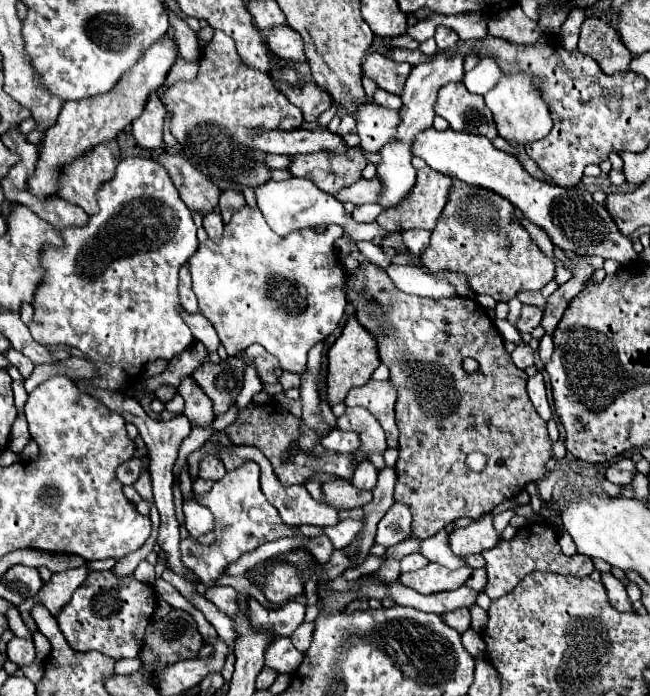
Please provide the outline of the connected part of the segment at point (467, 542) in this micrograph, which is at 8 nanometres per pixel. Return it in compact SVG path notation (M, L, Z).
M488 513L482 519L470 523L468 527L458 527L452 533L448 533L450 549L460 557L478 555L486 549L492 549L498 543L496 529L492 527L492 517L494 515Z

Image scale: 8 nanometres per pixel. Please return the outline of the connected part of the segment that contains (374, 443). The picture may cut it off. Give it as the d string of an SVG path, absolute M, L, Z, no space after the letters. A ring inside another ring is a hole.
M352 407L352 409L346 409L346 413L338 419L338 427L344 429L344 431L354 431L358 433L362 445L356 453L352 453L354 457L354 465L358 465L360 461L368 459L370 453L378 451L378 453L384 453L386 451L386 437L384 437L384 431L380 427L380 423L376 421L376 417L364 409L364 407Z

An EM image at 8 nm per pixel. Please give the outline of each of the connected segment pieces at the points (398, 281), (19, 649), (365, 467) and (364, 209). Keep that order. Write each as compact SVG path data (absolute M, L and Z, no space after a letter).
M390 265L386 273L394 281L394 285L404 293L430 297L430 299L442 299L442 297L456 295L452 287L448 287L444 281L436 281L430 275L426 275L424 271L420 273L420 269L412 265Z
M14 637L14 639L8 643L8 659L14 661L16 665L20 665L20 667L32 665L34 659L36 659L34 643L32 643L32 641L26 641L26 639Z
M364 461L360 463L360 467L354 471L354 477L352 477L352 483L358 485L358 489L368 489L372 491L374 485L376 485L376 469L370 461Z
M358 205L354 211L352 211L352 217L358 221L358 223L368 223L368 221L374 221L378 215L380 215L380 205Z

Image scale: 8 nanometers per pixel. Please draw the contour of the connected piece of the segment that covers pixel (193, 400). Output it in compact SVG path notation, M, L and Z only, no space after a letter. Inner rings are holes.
M184 377L184 381L178 387L178 393L184 399L184 415L190 419L192 425L208 427L214 421L212 413L212 401L208 395L196 385L192 377Z

